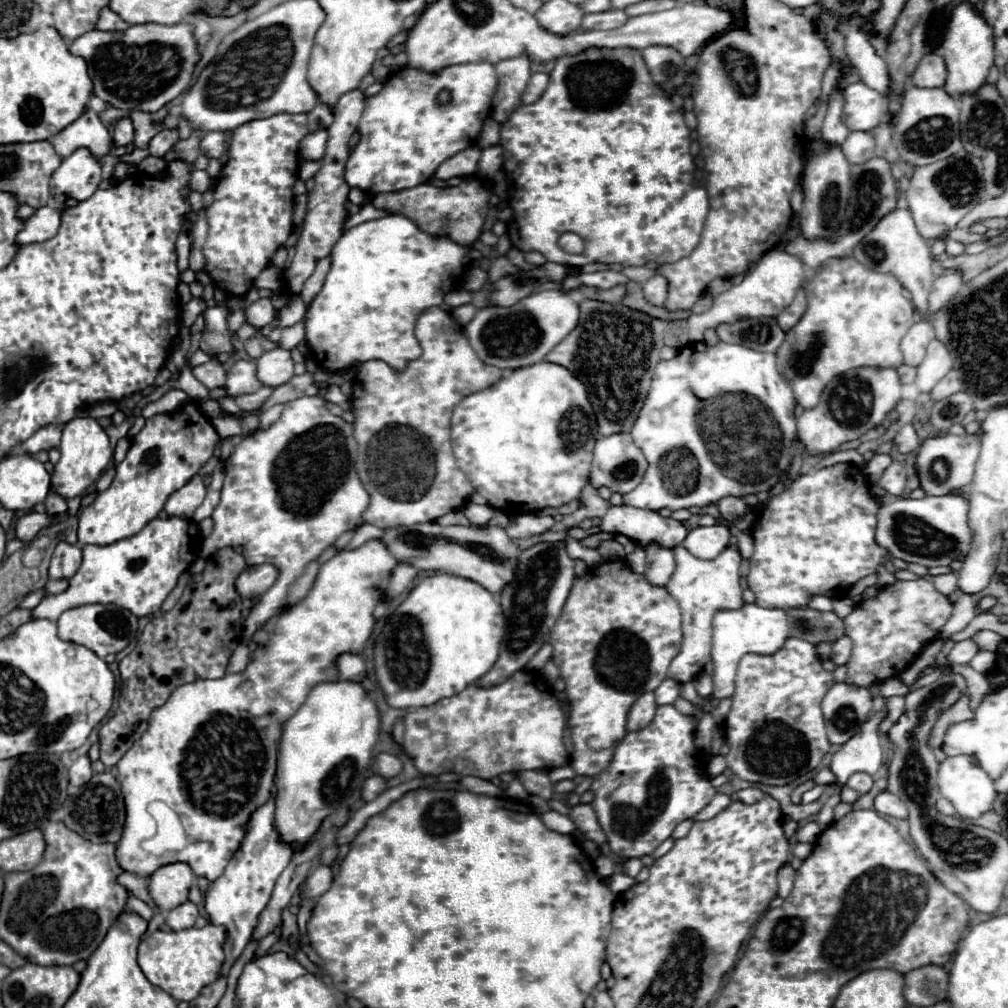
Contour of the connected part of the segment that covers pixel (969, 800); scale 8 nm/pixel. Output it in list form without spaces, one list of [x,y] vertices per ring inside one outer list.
[[[970,755],[946,757],[938,769],[938,787],[940,787],[942,797],[952,801],[952,805],[956,807],[956,813],[960,817],[966,817],[966,819],[974,819],[974,817],[980,817],[982,813],[990,811],[992,803],[996,799],[994,781],[988,777],[988,773]]]

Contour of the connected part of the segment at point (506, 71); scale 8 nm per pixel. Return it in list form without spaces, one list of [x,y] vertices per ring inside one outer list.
[[[520,55],[514,59],[504,59],[494,67],[498,75],[498,89],[492,101],[492,117],[498,123],[506,123],[520,105],[520,97],[530,79],[530,61]]]

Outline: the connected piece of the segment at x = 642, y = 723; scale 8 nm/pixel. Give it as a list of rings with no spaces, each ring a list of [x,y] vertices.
[[[644,693],[638,697],[638,701],[632,705],[628,713],[628,731],[640,731],[644,729],[656,715],[656,699],[654,693]]]

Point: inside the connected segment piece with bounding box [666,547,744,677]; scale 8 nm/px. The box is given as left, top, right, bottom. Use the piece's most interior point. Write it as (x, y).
(700, 587)

